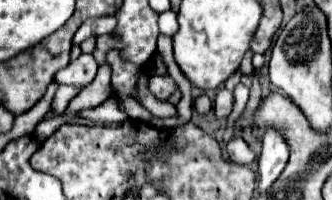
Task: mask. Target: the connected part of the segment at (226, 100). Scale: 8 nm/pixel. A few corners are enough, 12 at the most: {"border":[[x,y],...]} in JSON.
{"border":[[226,88],[216,94],[214,116],[226,118],[232,112],[234,96]]}

